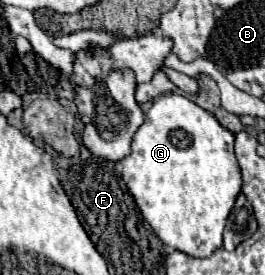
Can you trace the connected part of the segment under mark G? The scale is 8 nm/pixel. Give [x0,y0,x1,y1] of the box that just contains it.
[122,94,242,258]

